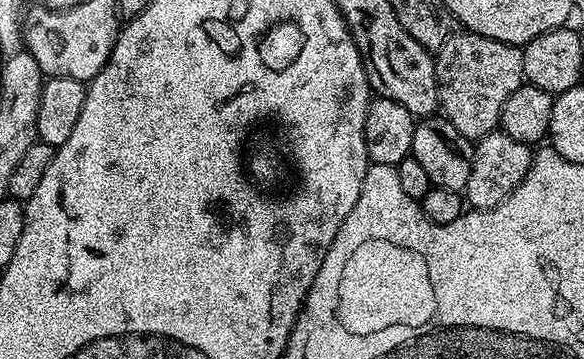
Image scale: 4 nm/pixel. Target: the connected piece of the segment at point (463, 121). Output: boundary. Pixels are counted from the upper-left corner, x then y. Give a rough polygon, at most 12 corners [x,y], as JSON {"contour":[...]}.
{"contour":[[451,35],[434,55],[441,114],[471,141],[524,83],[521,46]]}

